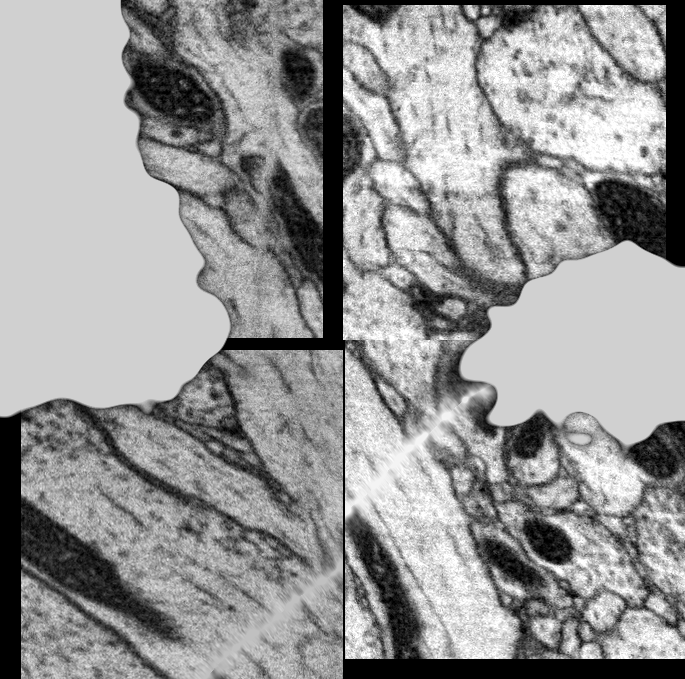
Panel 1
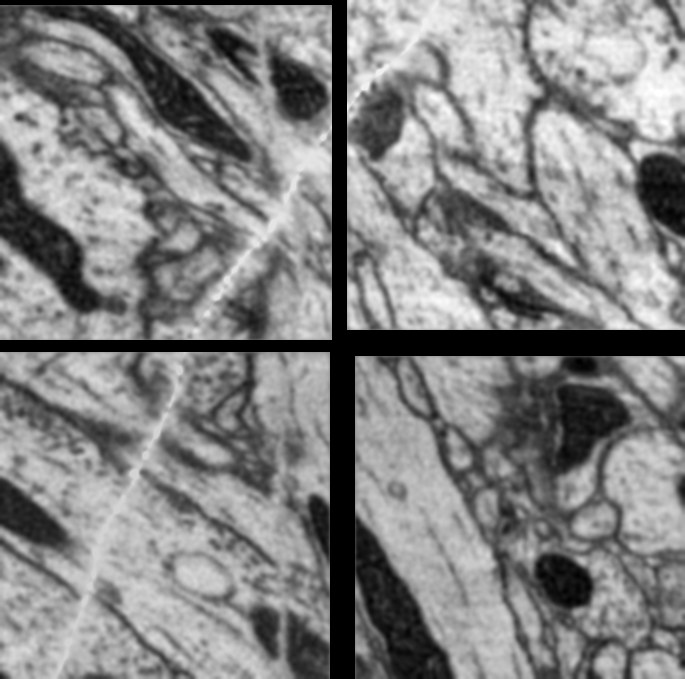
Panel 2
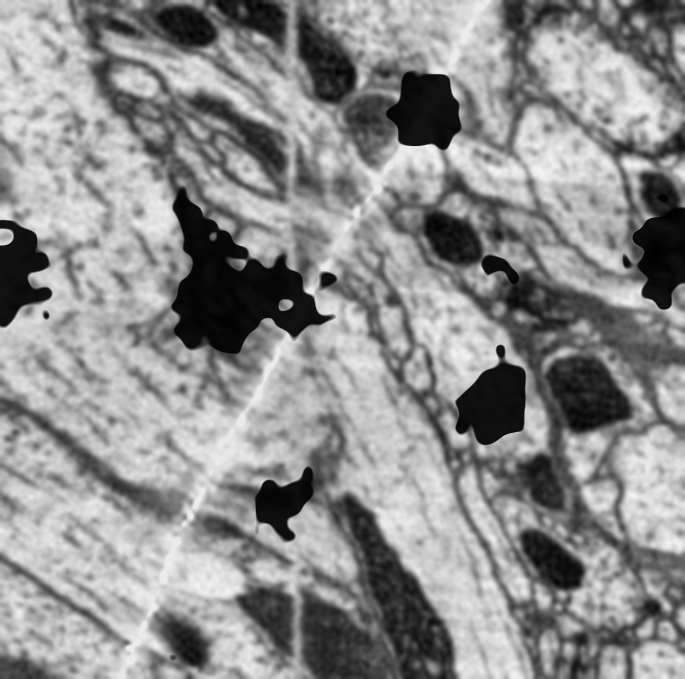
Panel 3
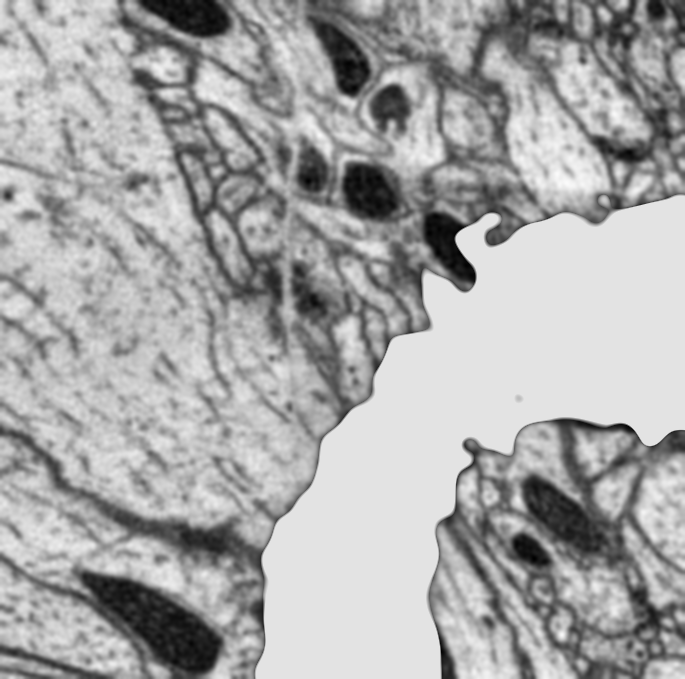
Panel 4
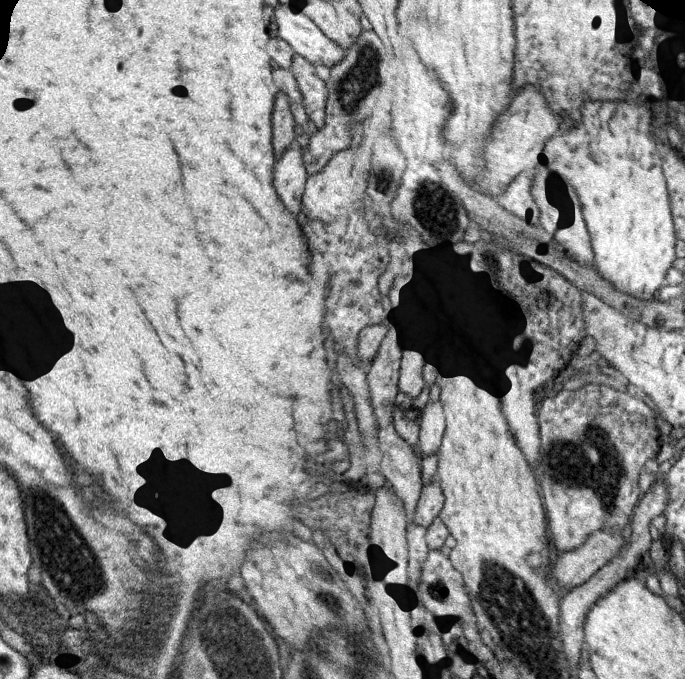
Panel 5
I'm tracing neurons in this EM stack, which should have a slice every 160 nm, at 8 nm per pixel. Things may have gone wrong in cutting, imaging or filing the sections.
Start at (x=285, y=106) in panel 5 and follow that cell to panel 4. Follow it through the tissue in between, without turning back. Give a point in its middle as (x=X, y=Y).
(x=203, y=188)

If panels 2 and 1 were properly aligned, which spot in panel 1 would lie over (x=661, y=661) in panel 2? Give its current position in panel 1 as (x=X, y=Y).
(x=668, y=626)

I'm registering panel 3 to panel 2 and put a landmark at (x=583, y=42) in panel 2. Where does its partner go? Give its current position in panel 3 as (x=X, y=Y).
(x=569, y=68)

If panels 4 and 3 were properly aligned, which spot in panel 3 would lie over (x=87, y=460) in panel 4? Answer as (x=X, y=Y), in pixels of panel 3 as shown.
(x=84, y=455)

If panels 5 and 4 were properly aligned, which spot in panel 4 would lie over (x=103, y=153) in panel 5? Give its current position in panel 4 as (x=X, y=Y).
(x=65, y=245)

